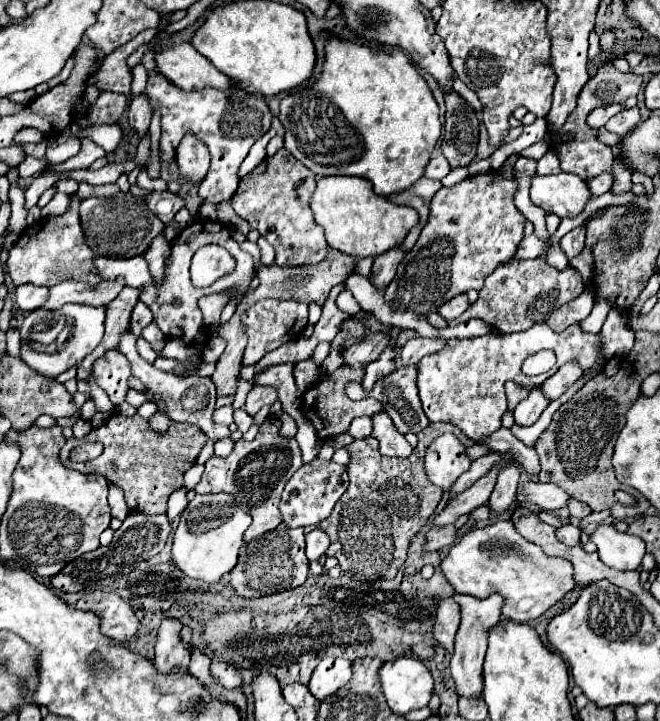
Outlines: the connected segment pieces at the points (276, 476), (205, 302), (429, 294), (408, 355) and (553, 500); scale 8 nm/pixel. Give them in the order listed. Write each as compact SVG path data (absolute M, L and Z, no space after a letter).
M271 415L263 421L259 427L259 433L253 441L237 441L235 449L229 457L211 457L205 463L205 471L201 481L197 483L197 493L229 493L235 497L237 503L247 509L253 523L243 535L243 541L249 543L255 537L261 537L263 533L273 531L281 523L279 513L279 501L285 483L291 479L291 475L303 465L301 449L295 439L283 439L279 437L279 421Z
M229 293L203 296L199 302L204 323L208 327L217 327L220 324L220 315L229 301Z
M501 171L473 175L451 189L439 189L429 205L429 219L421 229L417 243L399 263L395 279L385 289L387 305L393 305L393 309L411 309L419 315L427 315L437 311L439 305L447 303L451 297L457 297L459 293L467 293L469 289L479 291L483 287L483 281L495 271L499 263L511 261L515 257L517 245L523 239L527 219L513 203L515 191L517 179L507 179Z
M413 339L413 341L409 341L409 345L403 347L399 361L401 361L401 365L415 365L415 363L419 363L425 355L439 351L443 345L445 345L445 339L443 339L443 341Z
M527 481L523 485L523 495L529 503L537 505L543 511L561 509L567 505L567 499L569 499L569 495L563 489L559 489L557 485L541 483L541 481Z

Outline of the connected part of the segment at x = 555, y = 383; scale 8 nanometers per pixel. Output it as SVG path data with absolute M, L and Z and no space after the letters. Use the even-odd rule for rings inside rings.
M569 361L569 363L565 363L553 377L549 377L543 385L541 385L541 389L543 389L543 395L547 397L547 399L559 399L579 377L583 375L583 369L575 363L575 361Z

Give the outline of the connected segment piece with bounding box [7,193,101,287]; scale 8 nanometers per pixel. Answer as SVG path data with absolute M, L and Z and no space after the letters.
M77 193L69 195L71 203L65 213L51 217L49 221L39 221L37 225L25 229L19 241L9 251L7 273L15 285L33 283L33 285L47 285L53 287L67 279L77 279L85 283L99 283L101 277L95 273L95 253L87 247L81 221L79 221L79 197Z

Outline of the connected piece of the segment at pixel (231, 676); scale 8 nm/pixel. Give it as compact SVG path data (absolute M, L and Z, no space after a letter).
M211 661L211 675L225 687L225 689L233 689L233 687L241 687L241 673L233 667L227 665L223 661Z

